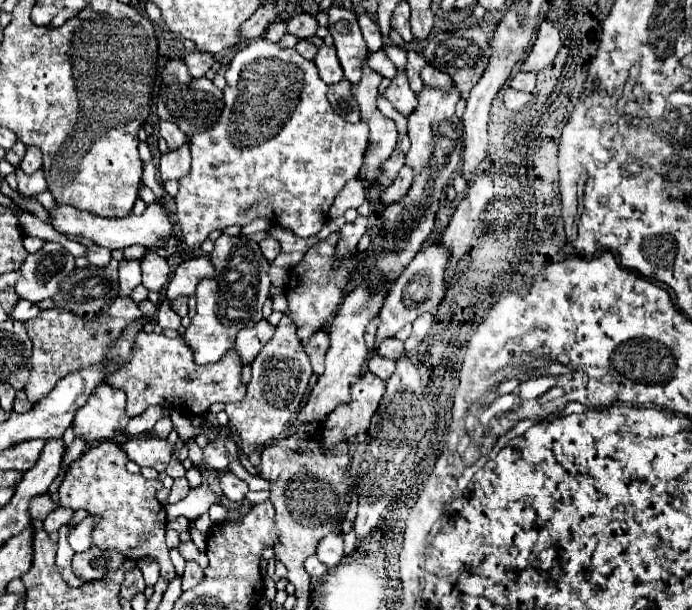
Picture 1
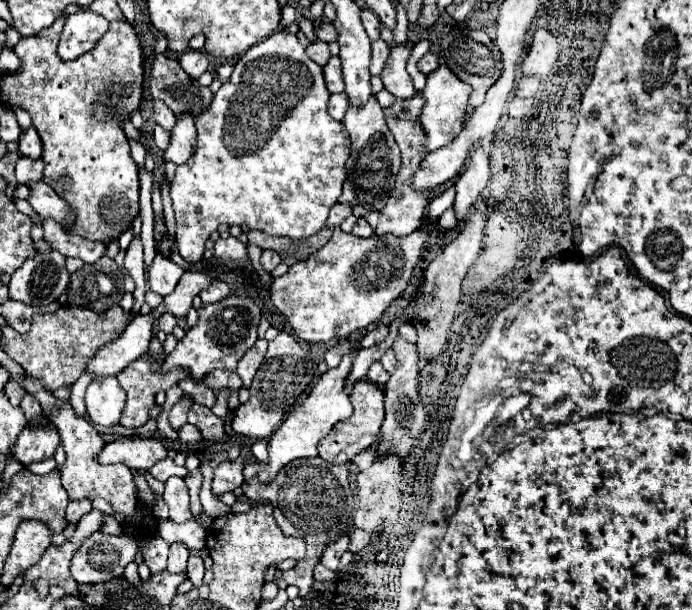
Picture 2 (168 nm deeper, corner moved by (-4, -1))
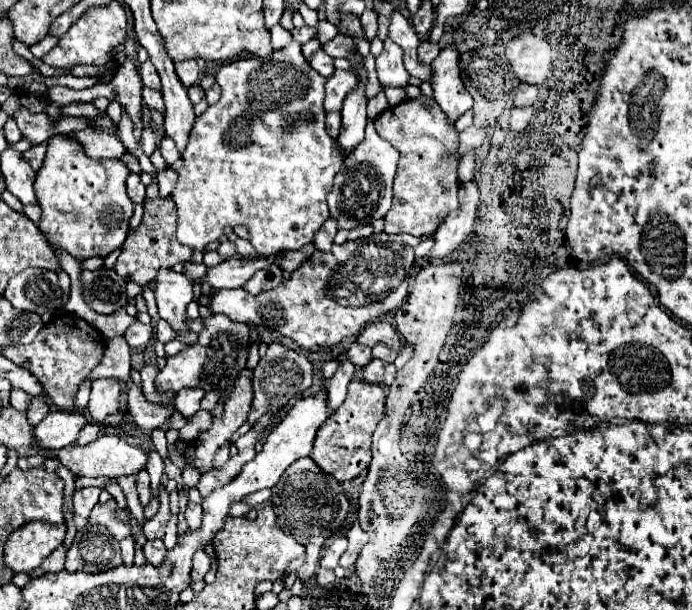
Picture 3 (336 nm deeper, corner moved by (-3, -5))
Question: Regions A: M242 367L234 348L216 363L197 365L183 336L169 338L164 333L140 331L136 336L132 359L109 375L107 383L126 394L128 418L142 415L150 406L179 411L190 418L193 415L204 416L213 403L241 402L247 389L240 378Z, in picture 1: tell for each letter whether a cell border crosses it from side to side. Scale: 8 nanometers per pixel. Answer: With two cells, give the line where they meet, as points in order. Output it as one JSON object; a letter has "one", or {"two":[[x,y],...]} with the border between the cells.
{"A":"one"}

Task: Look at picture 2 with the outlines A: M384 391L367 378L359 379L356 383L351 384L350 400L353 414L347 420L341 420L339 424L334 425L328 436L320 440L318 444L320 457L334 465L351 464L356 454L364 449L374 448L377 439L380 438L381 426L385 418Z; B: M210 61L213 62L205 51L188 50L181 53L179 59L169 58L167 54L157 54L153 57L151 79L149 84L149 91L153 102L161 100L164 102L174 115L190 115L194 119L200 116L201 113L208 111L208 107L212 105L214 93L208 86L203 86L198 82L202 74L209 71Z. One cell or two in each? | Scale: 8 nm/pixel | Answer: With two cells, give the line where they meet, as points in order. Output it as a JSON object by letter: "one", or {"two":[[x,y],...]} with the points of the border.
{"A":"one","B":{"two":[[179,59],[179,65],[196,79]]}}

